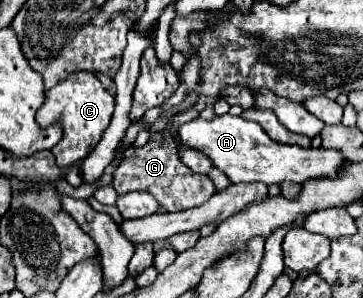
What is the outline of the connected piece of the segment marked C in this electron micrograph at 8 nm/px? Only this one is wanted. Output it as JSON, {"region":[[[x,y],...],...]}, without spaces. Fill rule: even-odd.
{"region":[[[72,73],[72,77],[66,77],[60,81],[60,85],[54,85],[46,91],[46,103],[38,109],[36,121],[46,127],[52,123],[60,123],[64,127],[62,141],[52,149],[56,157],[58,167],[70,167],[82,159],[98,145],[102,133],[110,125],[114,111],[114,97],[104,89],[104,85],[98,81],[94,73]]]}

